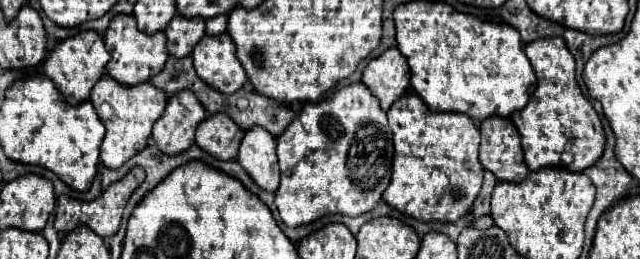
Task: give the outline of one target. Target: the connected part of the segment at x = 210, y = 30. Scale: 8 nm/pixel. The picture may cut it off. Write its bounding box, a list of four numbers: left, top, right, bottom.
[206,16,228,36]

